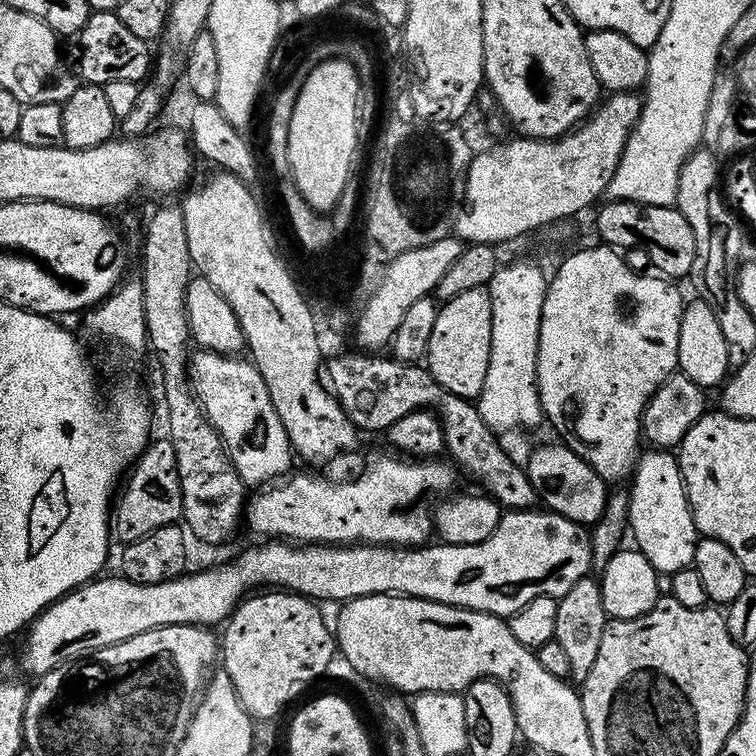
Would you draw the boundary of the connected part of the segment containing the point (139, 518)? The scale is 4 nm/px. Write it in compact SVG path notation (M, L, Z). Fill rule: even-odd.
M153 439L141 452L136 463L131 465L127 480L123 485L124 493L122 488L110 516L111 535L115 539L117 536L121 545L138 542L138 538L146 538L146 534L158 530L158 526L177 523L183 517L182 482L178 478L178 454L174 454L174 446L168 439Z

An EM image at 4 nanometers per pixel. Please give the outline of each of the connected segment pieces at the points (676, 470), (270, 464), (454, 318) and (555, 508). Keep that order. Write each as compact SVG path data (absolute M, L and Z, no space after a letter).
M668 450L647 451L641 454L640 461L637 462L636 469L632 472L627 527L630 529L630 536L636 539L635 547L649 560L657 573L671 574L680 568L687 568L691 565L698 533L688 505L688 495L684 489L679 459Z
M196 350L191 353L188 374L196 399L204 407L206 418L228 449L230 462L238 470L244 485L268 486L287 477L290 472L288 467L291 466L292 460L294 461L292 443L286 434L286 426L282 426L282 418L278 418L278 410L274 410L274 402L270 402L270 390L266 390L266 382L262 382L262 374L258 374L251 359L241 358L239 355L220 356L217 352Z
M487 287L466 290L466 294L458 294L458 298L450 298L439 305L428 343L426 367L447 392L471 401L479 397L490 366L491 321Z
M548 444L536 449L524 464L539 501L549 510L576 524L592 526L599 521L609 496L607 481L564 444Z

